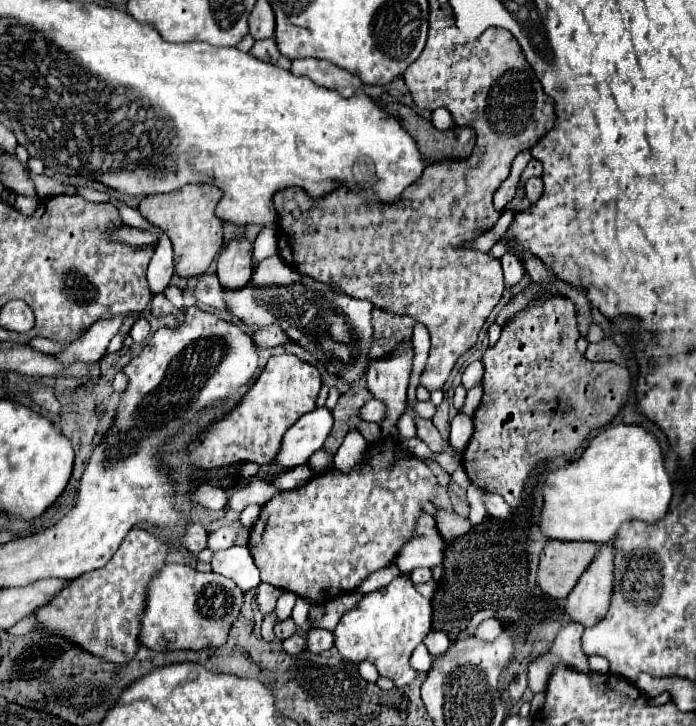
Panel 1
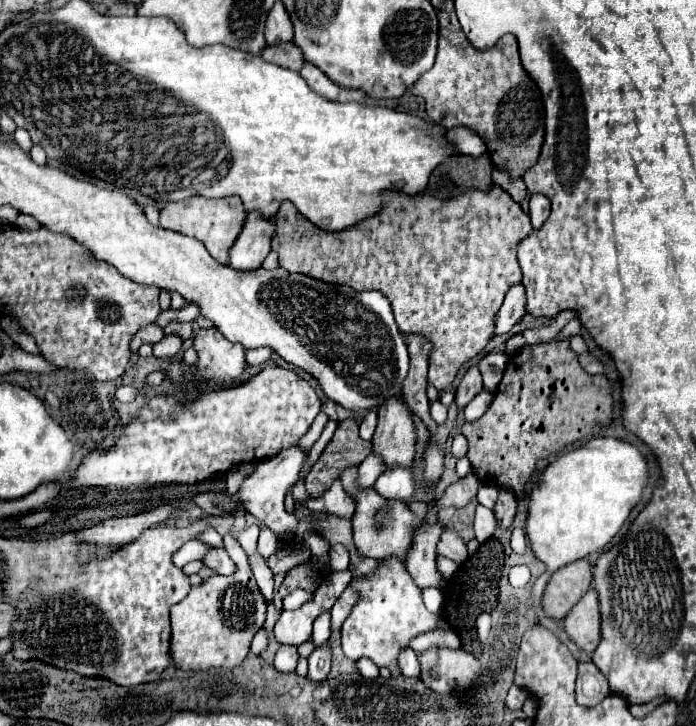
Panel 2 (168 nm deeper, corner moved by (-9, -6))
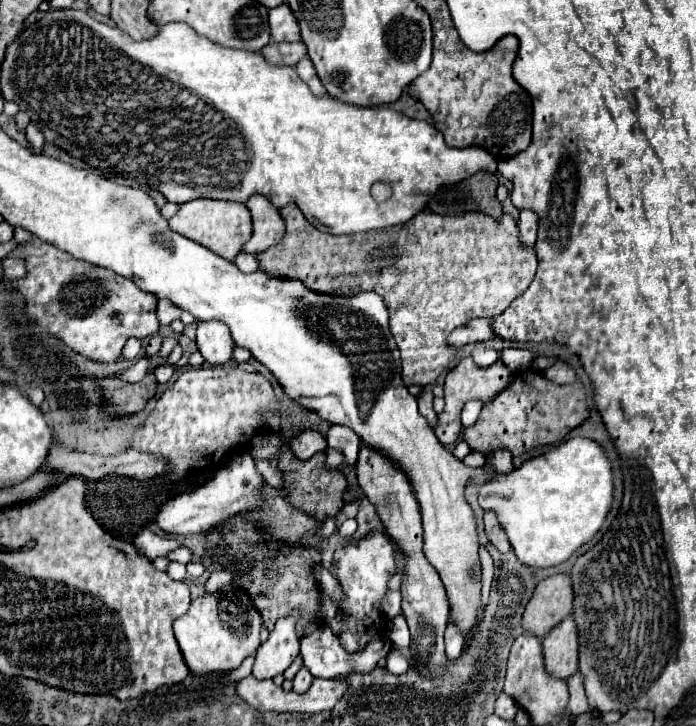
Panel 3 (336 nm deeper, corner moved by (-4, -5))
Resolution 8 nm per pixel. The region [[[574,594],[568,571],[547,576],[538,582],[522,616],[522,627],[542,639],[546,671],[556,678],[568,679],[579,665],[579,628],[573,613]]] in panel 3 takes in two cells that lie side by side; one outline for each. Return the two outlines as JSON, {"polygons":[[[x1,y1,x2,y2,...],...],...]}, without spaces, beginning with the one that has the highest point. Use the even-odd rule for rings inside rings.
{"polygons":[[[568,571,538,582,522,616,522,627,543,639,554,626,573,613,574,594]],[[574,613,566,616,542,639,546,671,568,679,579,665,579,628]]]}

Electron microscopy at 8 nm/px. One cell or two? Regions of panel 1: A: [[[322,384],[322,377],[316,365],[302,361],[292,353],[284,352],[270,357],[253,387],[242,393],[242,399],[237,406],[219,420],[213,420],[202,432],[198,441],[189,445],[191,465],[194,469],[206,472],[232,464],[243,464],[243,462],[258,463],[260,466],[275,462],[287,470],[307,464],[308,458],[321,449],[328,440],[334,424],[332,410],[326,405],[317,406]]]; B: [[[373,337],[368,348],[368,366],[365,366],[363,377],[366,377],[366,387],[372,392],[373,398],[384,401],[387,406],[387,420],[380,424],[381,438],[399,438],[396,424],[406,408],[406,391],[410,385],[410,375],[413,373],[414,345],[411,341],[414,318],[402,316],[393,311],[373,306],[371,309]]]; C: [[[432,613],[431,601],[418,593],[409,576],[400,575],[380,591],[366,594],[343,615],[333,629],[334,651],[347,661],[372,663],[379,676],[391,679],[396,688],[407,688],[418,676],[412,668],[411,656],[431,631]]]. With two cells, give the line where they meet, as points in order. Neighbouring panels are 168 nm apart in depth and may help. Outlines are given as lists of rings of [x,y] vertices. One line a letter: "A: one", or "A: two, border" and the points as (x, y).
A: two, border (316, 406), (304, 412), (285, 431), (273, 461)
B: two, border (410, 338), (401, 337), (384, 354), (370, 359)
C: one

